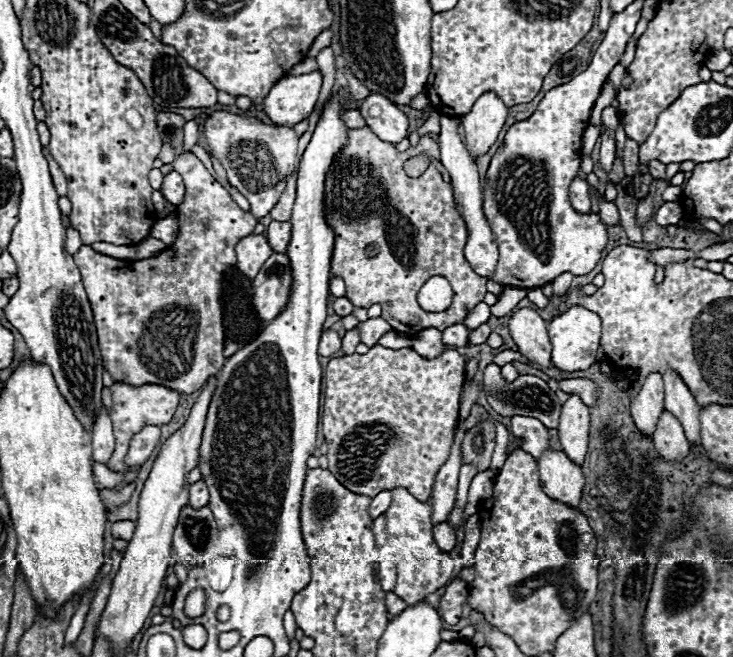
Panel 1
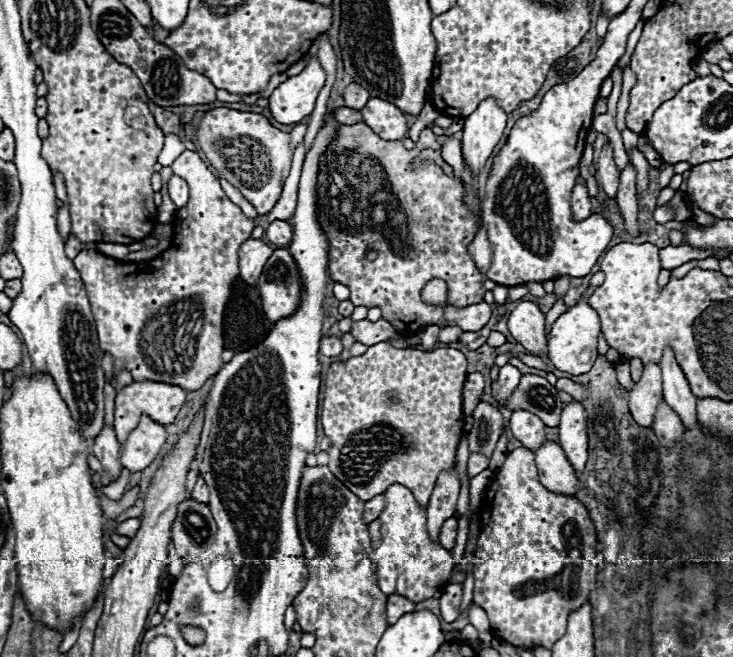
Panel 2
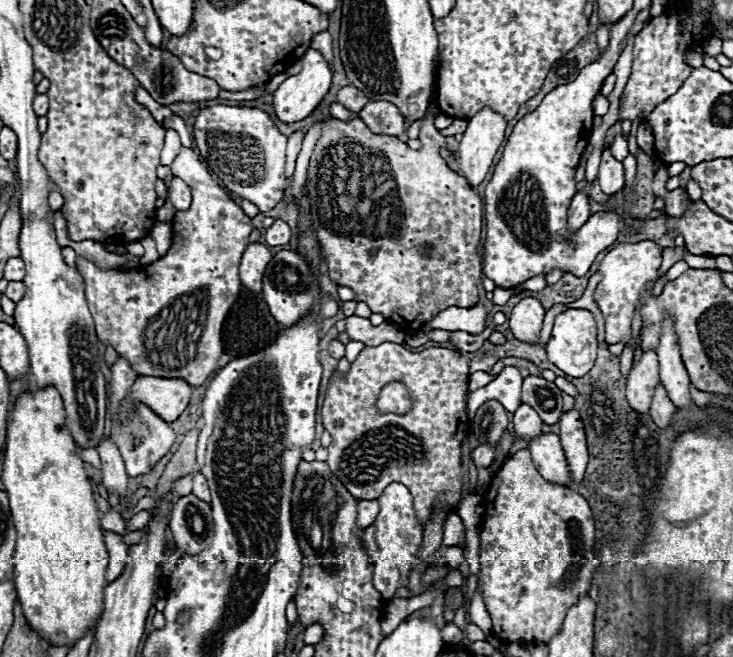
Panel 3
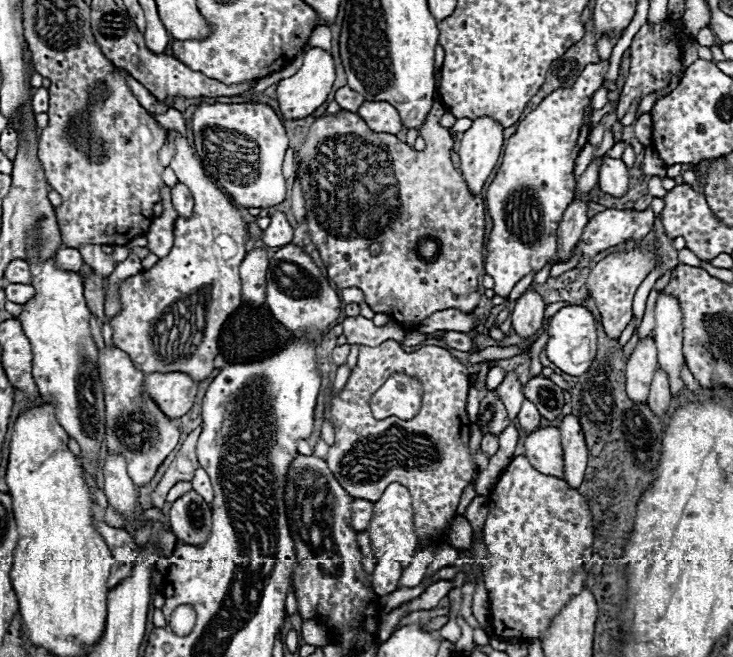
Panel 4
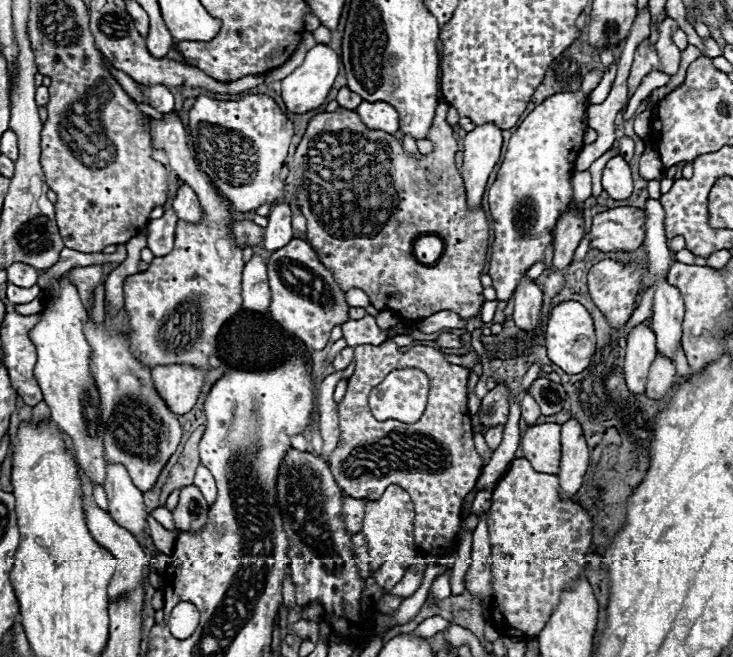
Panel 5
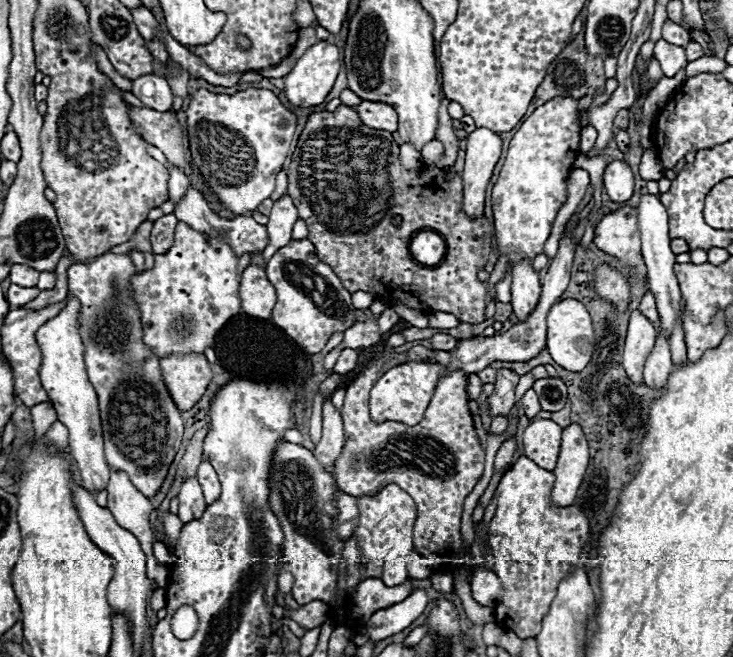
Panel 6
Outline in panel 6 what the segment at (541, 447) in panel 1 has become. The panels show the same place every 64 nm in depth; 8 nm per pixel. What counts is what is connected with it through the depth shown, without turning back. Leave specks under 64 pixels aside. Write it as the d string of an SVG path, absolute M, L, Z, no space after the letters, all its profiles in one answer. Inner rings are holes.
M528 390L528 392L522 396L522 410L524 410L524 414L526 414L530 420L540 412L538 396L536 396L534 390Z

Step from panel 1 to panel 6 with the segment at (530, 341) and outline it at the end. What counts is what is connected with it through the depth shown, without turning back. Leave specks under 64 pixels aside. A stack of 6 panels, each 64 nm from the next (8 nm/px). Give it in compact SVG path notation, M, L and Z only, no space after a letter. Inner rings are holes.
M524 260L512 268L512 310L518 322L524 322L540 300L538 274L532 270L532 262Z

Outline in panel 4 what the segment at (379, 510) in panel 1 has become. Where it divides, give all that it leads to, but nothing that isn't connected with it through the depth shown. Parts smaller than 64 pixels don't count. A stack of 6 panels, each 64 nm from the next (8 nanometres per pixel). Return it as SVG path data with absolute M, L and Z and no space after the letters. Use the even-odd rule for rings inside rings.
M354 500L352 510L354 510L352 528L354 528L356 532L366 530L368 524L370 524L370 520L372 520L372 514L374 514L374 502L368 502L368 500Z

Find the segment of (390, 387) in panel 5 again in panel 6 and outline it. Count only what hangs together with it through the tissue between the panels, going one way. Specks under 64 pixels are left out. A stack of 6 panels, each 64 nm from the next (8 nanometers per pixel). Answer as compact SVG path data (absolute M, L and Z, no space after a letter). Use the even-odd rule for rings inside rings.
M408 362L402 366L390 368L378 384L374 384L370 392L370 414L376 422L402 422L408 426L414 426L422 420L426 406L430 404L430 396L434 392L434 384L442 372L442 366L436 364L418 364L418 362Z

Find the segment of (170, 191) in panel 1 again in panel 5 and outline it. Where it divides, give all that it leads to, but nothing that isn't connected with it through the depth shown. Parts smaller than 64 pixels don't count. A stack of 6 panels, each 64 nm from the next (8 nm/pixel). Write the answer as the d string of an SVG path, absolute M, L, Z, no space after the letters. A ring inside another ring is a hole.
M186 184L178 188L176 192L176 198L174 198L174 210L178 214L180 220L186 220L186 222L198 222L200 220L200 204L198 204L198 198L194 196L194 190L188 188Z

